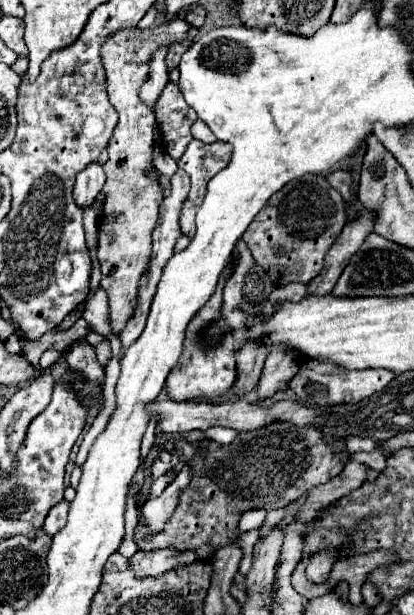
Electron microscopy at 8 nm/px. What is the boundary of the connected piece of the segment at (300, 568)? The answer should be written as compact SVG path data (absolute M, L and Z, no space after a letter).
M300 561L298 565L296 565L296 571L292 573L292 587L296 589L296 593L300 593L302 597L306 597L306 599L312 599L312 597L318 597L318 595L324 595L326 591L328 591L328 583L326 585L314 585L314 583L310 583L308 579L306 579L306 575L304 575L304 571L306 571L306 561Z

